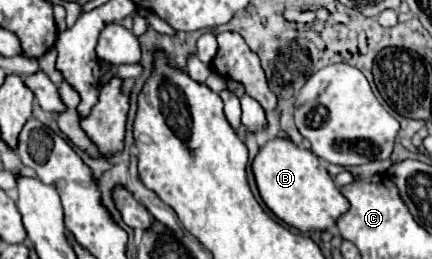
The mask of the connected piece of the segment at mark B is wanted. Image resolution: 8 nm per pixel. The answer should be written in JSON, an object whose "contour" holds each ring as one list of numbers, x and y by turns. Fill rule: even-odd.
{"contour":[[290,138,268,140,258,150,258,156,252,162,252,172,264,204,282,222,298,228,300,232,326,230,348,210,346,198,334,186,318,156,314,156,310,150,298,148]]}

